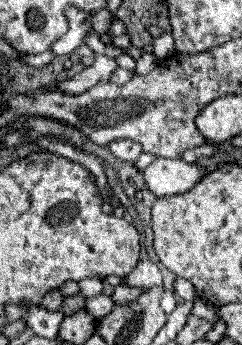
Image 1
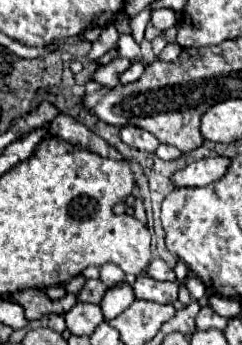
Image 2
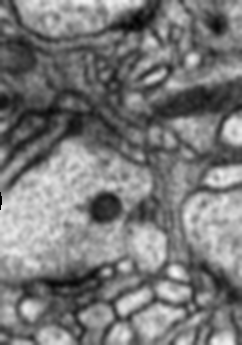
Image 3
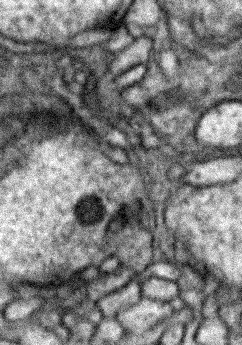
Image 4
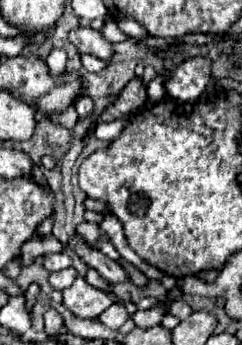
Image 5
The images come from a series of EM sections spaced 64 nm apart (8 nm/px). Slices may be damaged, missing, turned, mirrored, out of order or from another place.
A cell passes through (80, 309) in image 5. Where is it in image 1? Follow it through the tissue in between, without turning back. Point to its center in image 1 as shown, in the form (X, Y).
(129, 331)

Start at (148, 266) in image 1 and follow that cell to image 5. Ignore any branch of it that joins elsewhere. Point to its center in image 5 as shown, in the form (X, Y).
(56, 262)

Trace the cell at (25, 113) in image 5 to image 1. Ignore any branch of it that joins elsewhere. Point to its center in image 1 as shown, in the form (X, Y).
(223, 120)

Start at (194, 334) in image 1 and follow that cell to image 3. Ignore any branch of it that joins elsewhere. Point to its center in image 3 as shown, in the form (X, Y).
(222, 318)

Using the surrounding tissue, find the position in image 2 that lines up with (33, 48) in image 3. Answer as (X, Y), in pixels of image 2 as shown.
(9, 52)

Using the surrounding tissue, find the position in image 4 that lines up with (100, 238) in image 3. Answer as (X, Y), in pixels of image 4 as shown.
(83, 239)

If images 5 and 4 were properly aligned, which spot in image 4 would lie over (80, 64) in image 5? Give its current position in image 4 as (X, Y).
(149, 73)

